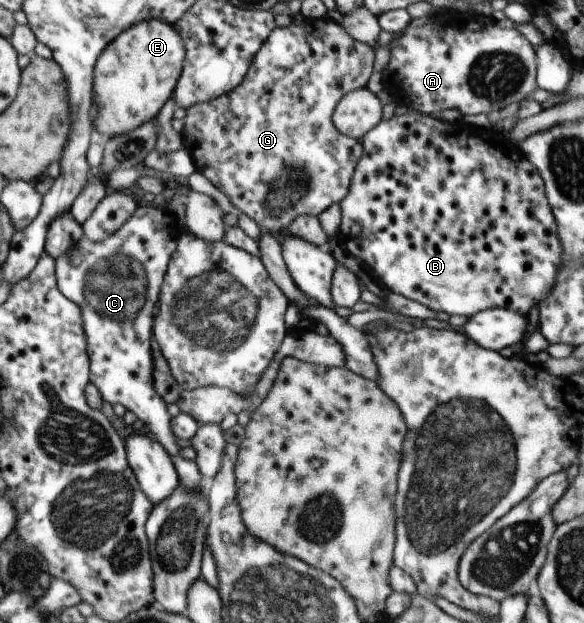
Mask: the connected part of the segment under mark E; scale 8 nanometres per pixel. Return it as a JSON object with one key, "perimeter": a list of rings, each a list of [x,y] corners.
{"perimeter":[[[146,19],[119,34],[103,50],[94,69],[95,130],[117,137],[155,119],[180,80],[185,50],[178,27],[163,19]]]}

